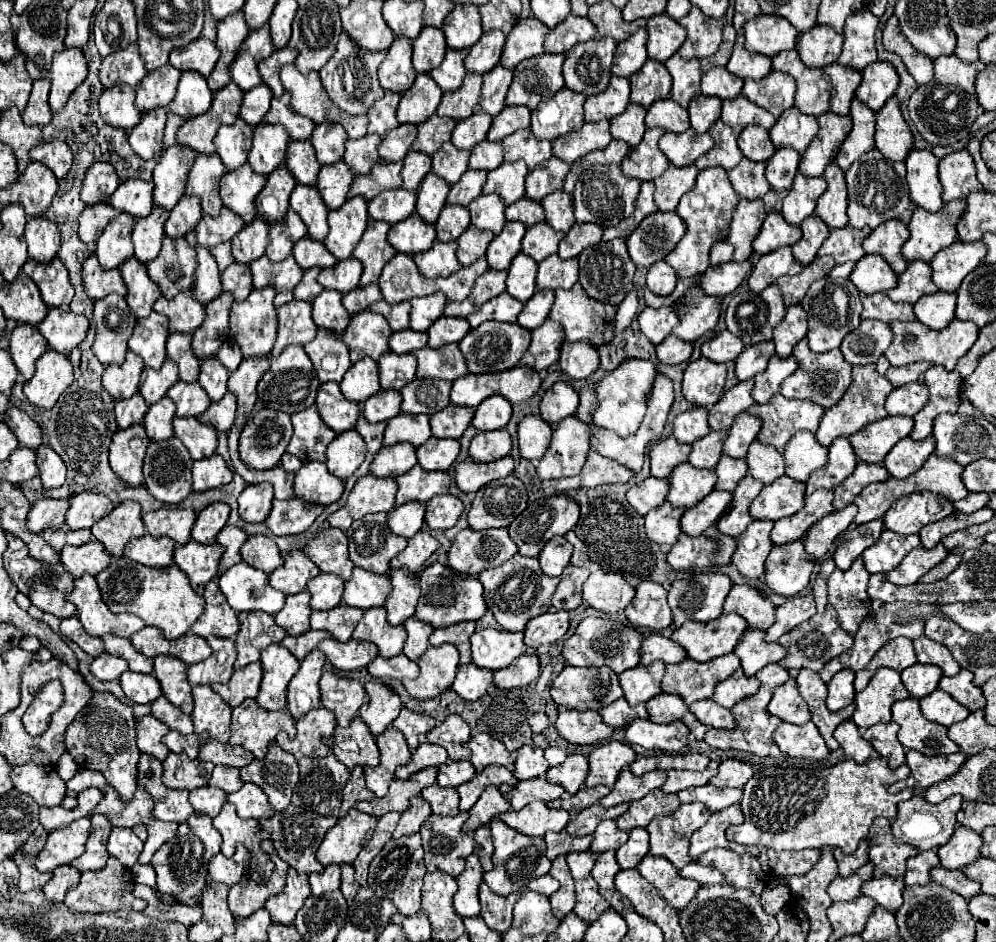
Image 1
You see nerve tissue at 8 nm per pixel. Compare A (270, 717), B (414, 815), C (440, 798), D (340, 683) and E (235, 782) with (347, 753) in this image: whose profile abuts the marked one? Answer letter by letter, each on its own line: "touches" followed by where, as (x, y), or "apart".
A: apart
B: apart
C: apart
D: touches (348, 723)
E: apart

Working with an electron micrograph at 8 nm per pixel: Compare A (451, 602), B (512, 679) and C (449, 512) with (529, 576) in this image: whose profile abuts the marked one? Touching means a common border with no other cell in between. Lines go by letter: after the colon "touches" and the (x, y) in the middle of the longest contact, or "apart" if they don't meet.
A: touches (483, 592)
B: apart
C: apart

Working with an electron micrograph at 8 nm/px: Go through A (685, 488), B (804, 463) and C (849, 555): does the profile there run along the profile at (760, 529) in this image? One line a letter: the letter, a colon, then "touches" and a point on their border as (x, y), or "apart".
A: apart
B: apart
C: apart

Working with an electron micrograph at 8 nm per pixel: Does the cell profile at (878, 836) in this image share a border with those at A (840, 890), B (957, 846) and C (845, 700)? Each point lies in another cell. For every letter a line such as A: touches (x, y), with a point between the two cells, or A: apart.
A: touches (874, 867)
B: apart
C: apart

